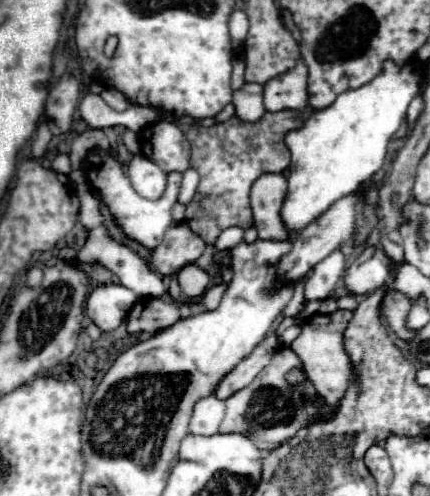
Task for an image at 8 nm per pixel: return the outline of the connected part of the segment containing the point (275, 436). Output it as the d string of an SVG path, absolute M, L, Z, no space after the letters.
M281 347L279 351L275 351L271 363L253 379L253 383L237 391L233 397L229 397L227 413L219 427L219 433L241 433L257 445L263 443L283 445L301 427L311 425L315 415L323 415L325 419L331 419L335 413L331 413L329 407L319 409L313 403L313 385L309 381L299 387L293 387L285 381L285 373L293 367L301 367L301 361L289 347Z

